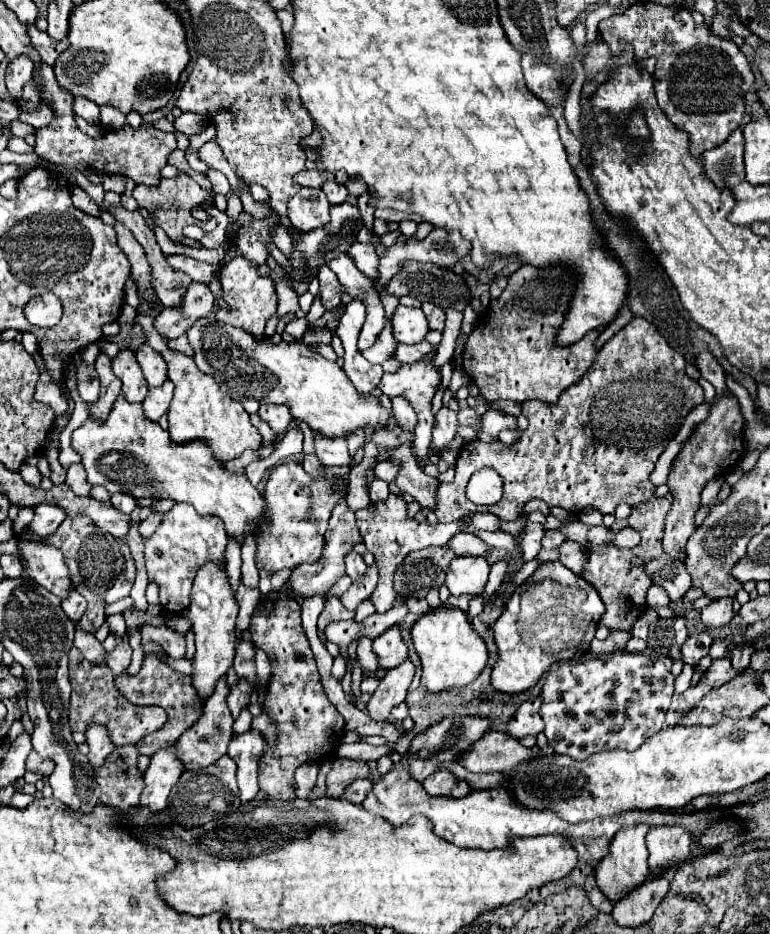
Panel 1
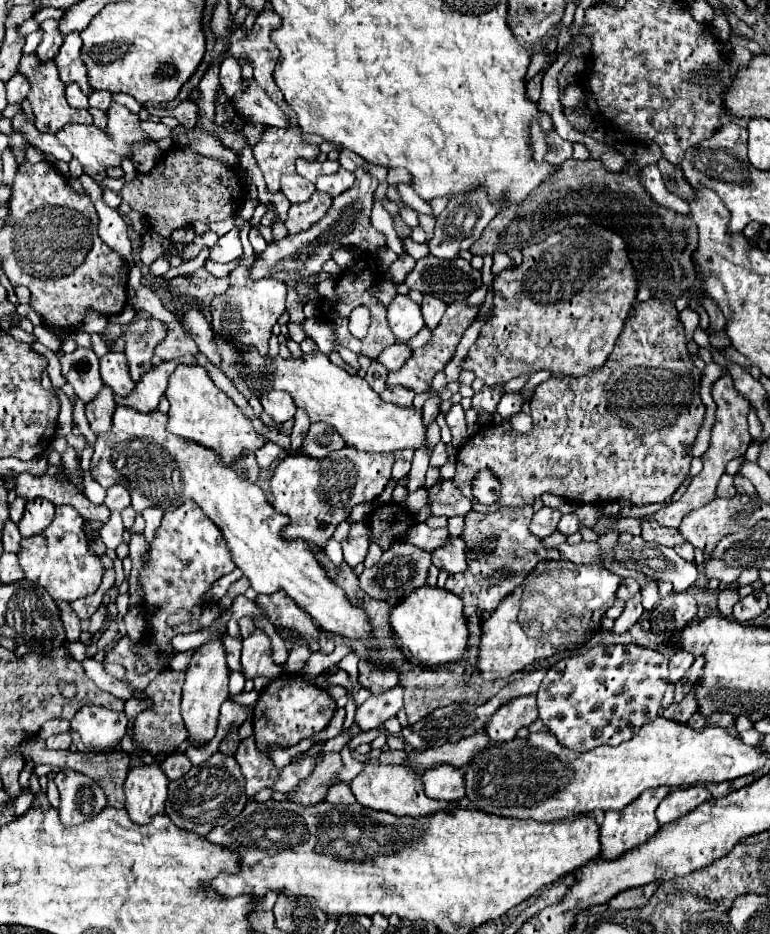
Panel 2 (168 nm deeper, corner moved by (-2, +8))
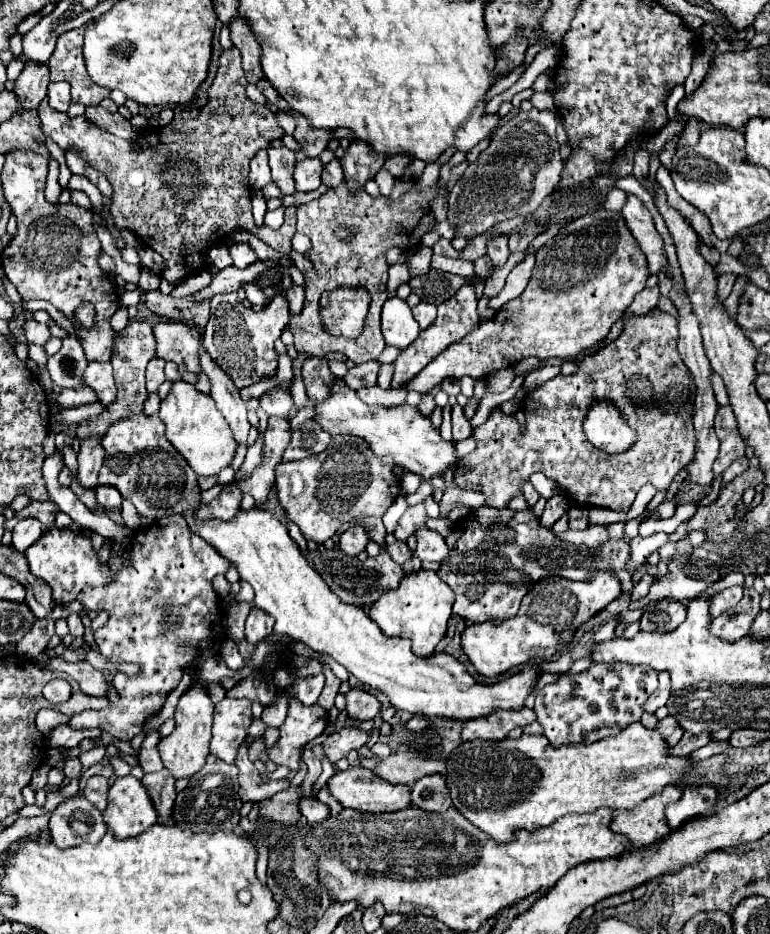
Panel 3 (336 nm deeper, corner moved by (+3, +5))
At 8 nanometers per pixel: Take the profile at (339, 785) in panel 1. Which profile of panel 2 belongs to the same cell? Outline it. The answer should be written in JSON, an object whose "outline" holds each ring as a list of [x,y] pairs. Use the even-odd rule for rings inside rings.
{"outline":[[[331,752],[331,754],[323,754],[315,766],[315,770],[297,784],[295,790],[291,790],[287,794],[287,800],[293,800],[297,804],[303,806],[311,806],[317,804],[325,798],[335,774],[341,768],[341,754],[339,752]]]}

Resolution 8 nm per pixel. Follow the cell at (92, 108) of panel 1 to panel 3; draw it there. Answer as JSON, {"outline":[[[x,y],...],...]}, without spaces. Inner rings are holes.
{"outline":[[[50,83],[48,85],[48,103],[52,109],[68,111],[72,97],[70,97],[70,85],[68,83]]]}

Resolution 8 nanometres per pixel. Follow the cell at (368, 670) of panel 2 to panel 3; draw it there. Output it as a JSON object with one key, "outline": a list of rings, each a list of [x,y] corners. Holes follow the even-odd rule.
{"outline":[[[350,689],[346,693],[346,711],[350,717],[366,721],[366,719],[374,719],[380,713],[380,701],[376,699],[376,695],[366,693],[364,689]]]}

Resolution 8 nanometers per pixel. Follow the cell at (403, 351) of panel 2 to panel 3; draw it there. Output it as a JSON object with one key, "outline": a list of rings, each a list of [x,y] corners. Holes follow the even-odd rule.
{"outline":[[[366,361],[356,365],[354,369],[348,371],[348,375],[344,377],[346,385],[352,389],[362,389],[362,387],[372,387],[376,385],[378,379],[378,371],[380,371],[380,361]]]}

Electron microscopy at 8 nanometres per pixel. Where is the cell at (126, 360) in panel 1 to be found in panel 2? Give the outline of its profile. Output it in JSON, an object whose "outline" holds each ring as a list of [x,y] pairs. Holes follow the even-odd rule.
{"outline":[[[107,352],[101,360],[101,380],[119,396],[129,396],[133,390],[133,380],[129,378],[129,366],[123,352]]]}

